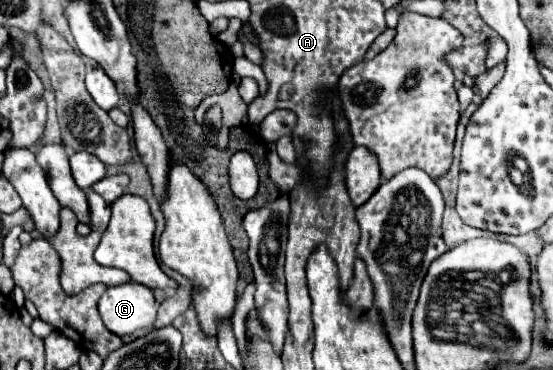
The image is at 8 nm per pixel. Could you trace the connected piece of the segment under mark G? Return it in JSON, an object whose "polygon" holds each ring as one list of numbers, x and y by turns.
{"polygon":[[137,282,111,286,99,298,99,314,103,324,117,336,138,333,155,322,153,290]]}

